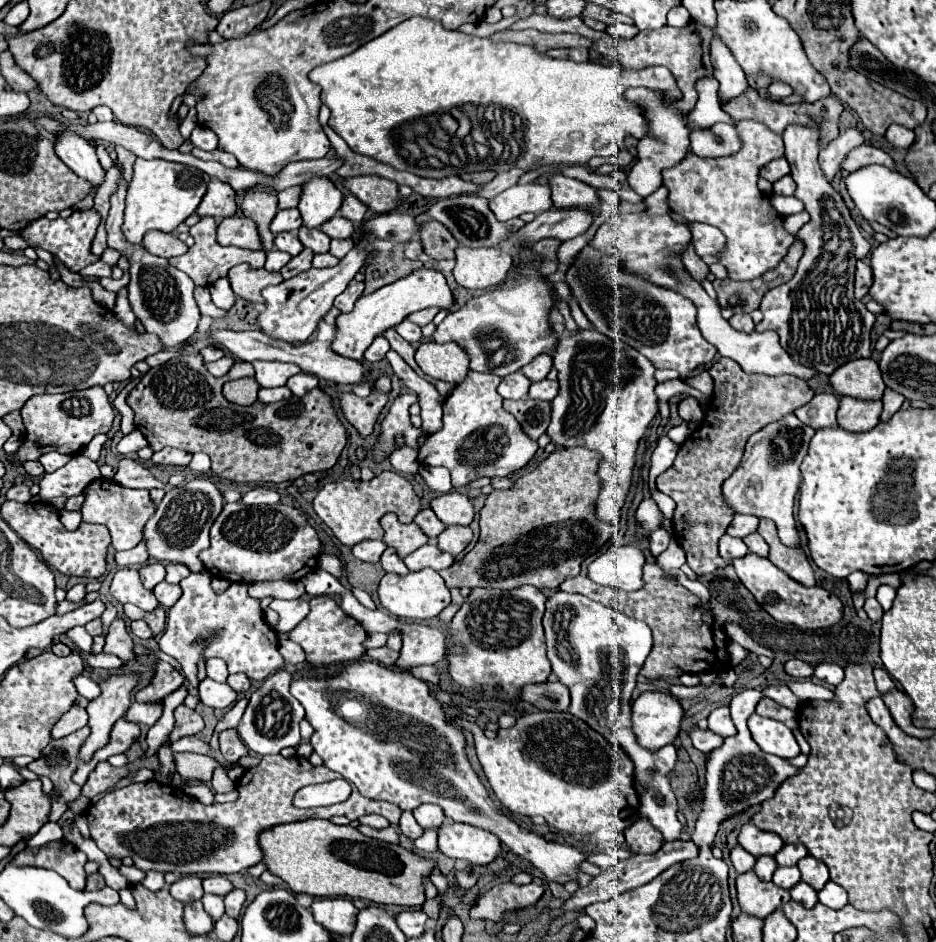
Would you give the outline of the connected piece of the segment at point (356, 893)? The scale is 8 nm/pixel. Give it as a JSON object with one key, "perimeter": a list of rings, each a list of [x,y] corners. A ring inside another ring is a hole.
{"perimeter":[[[305,820],[275,826],[261,834],[263,862],[267,870],[281,876],[293,892],[311,896],[349,896],[371,900],[375,904],[395,904],[395,906],[421,906],[425,902],[425,878],[437,866],[435,860],[423,858],[401,844],[387,844],[363,836],[353,826],[335,826],[329,820]]]}

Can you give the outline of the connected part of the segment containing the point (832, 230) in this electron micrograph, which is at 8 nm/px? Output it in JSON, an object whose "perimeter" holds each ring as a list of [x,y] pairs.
{"perimeter":[[[813,118],[815,126],[791,124],[783,134],[785,158],[791,164],[791,176],[797,182],[795,196],[803,200],[811,220],[797,234],[797,238],[805,242],[805,254],[799,260],[795,276],[767,292],[759,306],[765,318],[755,328],[759,332],[775,330],[781,346],[795,362],[813,368],[839,368],[849,360],[871,356],[869,334],[875,324],[875,314],[853,296],[855,264],[869,254],[871,246],[859,226],[851,220],[839,192],[833,190],[821,172],[817,162],[821,122],[821,118]]]}

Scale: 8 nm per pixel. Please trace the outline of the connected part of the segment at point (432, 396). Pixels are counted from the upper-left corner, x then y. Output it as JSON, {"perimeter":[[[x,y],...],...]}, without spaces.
{"perimeter":[[[395,350],[387,352],[387,360],[391,362],[395,374],[405,382],[405,386],[419,396],[423,432],[437,432],[441,428],[443,396],[437,392],[437,388],[433,384],[429,384],[425,378],[417,376],[415,370]]]}

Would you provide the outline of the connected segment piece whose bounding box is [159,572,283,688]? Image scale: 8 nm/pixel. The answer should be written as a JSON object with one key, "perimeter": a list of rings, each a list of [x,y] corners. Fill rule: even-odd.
{"perimeter":[[[199,572],[181,580],[181,588],[183,596],[167,610],[167,630],[159,640],[159,648],[181,662],[191,688],[197,688],[197,662],[201,658],[223,656],[231,674],[245,672],[251,680],[263,680],[283,668],[283,656],[277,650],[277,632],[265,624],[259,600],[247,594],[247,584],[233,582],[223,594],[215,594],[211,588],[211,576]],[[217,630],[221,630],[219,638],[205,648],[205,640]],[[197,636],[203,636],[203,642],[193,644]]]}

